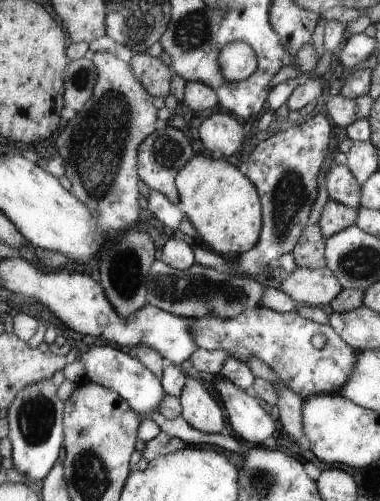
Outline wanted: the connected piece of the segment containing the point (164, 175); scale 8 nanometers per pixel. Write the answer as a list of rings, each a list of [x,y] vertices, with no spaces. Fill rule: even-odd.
[[[172,126],[154,130],[147,136],[143,148],[138,148],[139,176],[142,176],[143,182],[151,189],[162,192],[173,204],[177,204],[181,198],[177,189],[177,174],[186,166],[191,156],[191,142],[181,130],[175,130]]]

